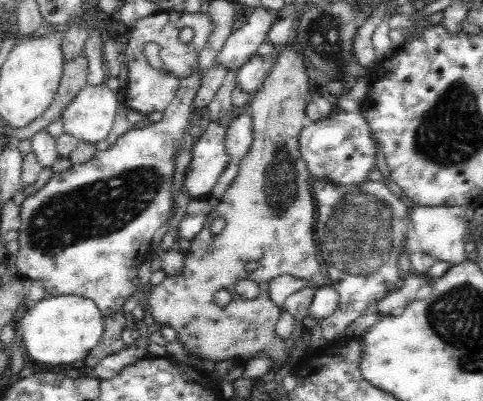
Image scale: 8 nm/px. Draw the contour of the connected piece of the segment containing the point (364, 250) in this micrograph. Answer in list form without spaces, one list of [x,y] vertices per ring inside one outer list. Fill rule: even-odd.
[[[325,178],[312,181],[315,204],[313,234],[316,244],[322,250],[327,264],[330,285],[339,295],[337,310],[320,322],[323,338],[333,343],[337,336],[344,337],[345,328],[363,314],[367,307],[373,307],[377,300],[392,289],[400,278],[412,272],[410,256],[413,252],[422,252],[418,246],[417,233],[411,227],[411,206],[406,199],[391,191],[385,180],[363,181],[359,184],[337,184]]]

